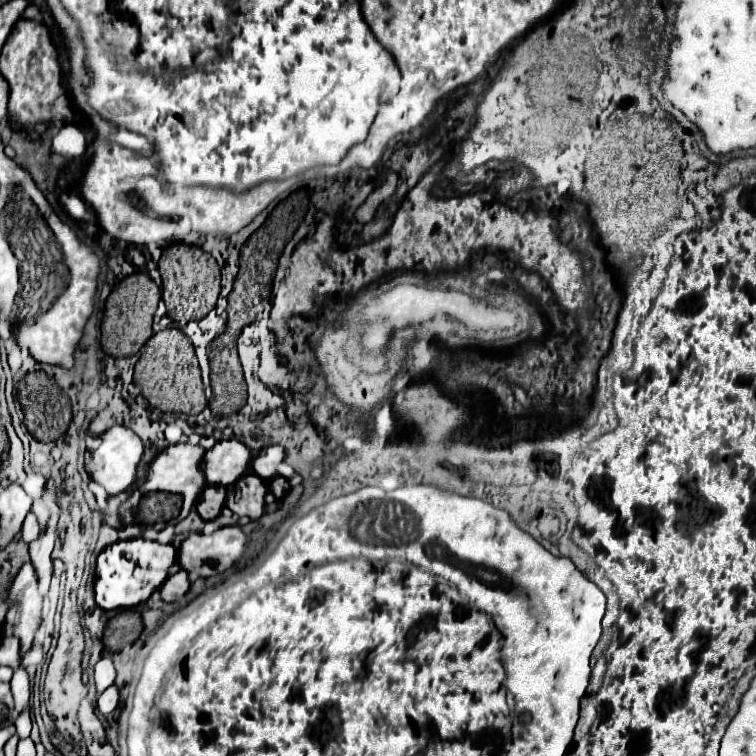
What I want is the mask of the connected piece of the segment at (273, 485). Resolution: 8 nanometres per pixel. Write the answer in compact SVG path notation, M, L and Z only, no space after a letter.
M276 476L276 478L270 482L270 490L272 490L272 494L280 500L280 498L284 498L284 496L288 494L290 484L288 484L288 480L286 480L284 476Z

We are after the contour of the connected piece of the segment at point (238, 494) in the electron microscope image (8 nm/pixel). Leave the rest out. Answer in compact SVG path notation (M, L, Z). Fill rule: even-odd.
M246 474L244 480L238 480L238 484L234 484L232 492L228 494L226 506L238 516L248 516L252 520L258 520L264 514L266 494L268 488L264 480L256 474Z

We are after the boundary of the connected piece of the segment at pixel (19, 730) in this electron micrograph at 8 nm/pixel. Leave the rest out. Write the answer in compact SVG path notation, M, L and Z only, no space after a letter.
M26 709L16 718L16 734L20 738L26 738L26 736L30 736L30 728L32 728L30 710Z

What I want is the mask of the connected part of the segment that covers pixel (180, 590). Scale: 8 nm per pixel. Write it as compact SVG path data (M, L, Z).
M182 568L176 574L170 574L160 588L164 602L174 602L178 596L184 596L188 590L190 590L190 576Z

